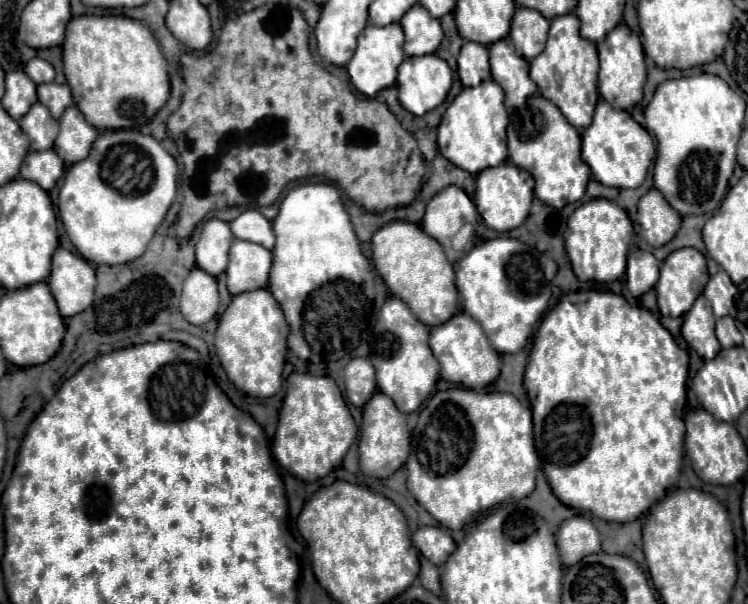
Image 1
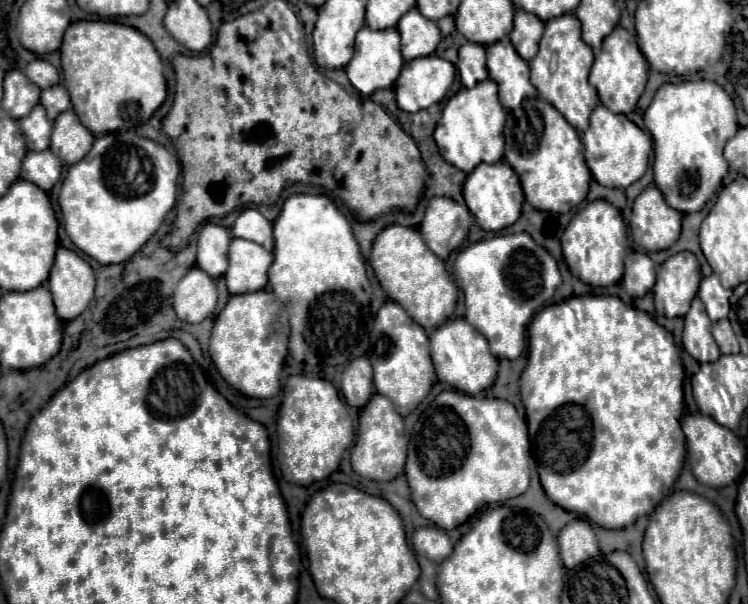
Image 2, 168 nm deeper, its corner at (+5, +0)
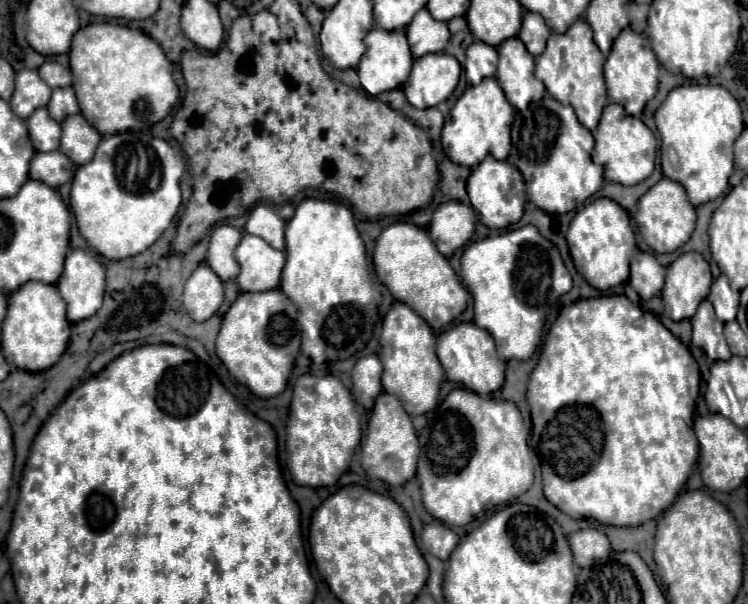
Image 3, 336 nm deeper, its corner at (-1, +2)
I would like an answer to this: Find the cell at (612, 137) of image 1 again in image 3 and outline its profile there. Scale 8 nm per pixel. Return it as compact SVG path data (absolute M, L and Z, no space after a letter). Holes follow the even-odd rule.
M609 103L603 109L599 127L595 131L595 147L593 147L593 161L603 165L605 179L619 185L637 185L651 175L655 167L655 155L657 155L657 139L651 133L651 129L641 119L627 115L621 105Z

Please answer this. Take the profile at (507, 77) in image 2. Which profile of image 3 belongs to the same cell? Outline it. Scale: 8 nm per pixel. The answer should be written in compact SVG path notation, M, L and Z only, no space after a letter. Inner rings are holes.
M513 37L497 47L499 53L499 67L497 67L497 81L505 91L509 103L523 111L529 103L539 101L545 93L545 85L533 75L535 59L529 55L521 39Z

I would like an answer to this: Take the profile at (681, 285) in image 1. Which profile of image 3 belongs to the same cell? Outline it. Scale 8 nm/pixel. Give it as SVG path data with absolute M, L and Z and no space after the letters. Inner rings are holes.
M683 253L669 267L665 287L661 291L667 315L673 321L691 319L697 305L709 295L711 287L709 263L701 253Z

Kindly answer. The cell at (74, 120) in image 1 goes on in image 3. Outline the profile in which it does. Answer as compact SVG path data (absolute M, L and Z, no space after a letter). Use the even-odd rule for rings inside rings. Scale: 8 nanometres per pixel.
M81 113L69 115L69 119L61 123L61 129L61 151L65 151L65 155L69 155L75 165L89 163L97 143L101 141L101 135L87 123Z

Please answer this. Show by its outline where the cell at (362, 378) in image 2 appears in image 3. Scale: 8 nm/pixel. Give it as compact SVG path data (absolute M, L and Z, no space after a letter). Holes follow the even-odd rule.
M365 355L361 357L353 371L351 371L351 381L353 381L353 397L359 405L365 409L371 409L375 405L377 395L383 391L381 389L381 361L377 355Z

